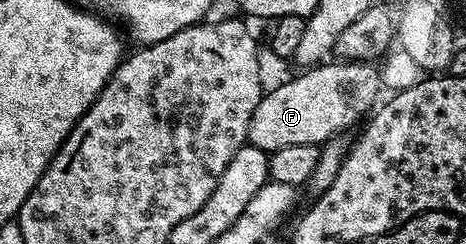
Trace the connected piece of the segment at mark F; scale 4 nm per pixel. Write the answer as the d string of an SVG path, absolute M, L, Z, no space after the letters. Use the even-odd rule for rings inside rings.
M332 60L327 64L305 69L297 78L274 87L269 94L267 91L261 97L258 108L254 108L254 116L250 116L248 142L269 152L286 148L290 144L320 146L330 138L343 135L345 133L343 130L350 129L360 117L363 119L377 105L376 93L381 90L379 69L364 60Z

